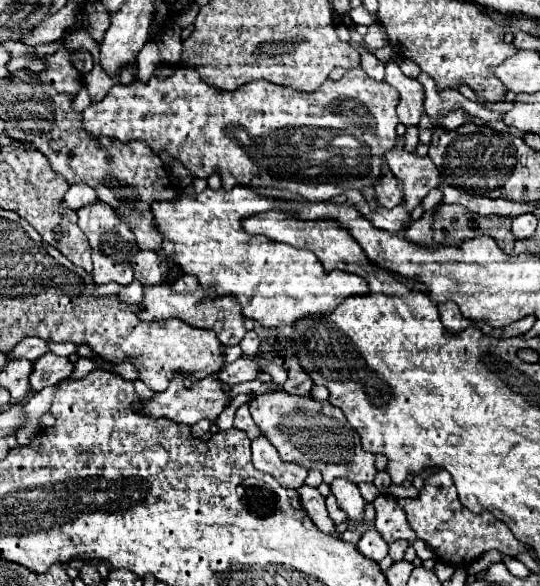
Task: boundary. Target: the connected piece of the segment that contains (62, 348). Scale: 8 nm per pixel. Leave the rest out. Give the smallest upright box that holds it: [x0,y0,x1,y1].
[48,341,77,357]

